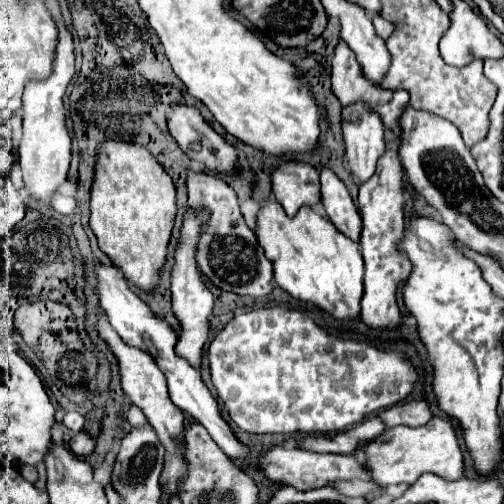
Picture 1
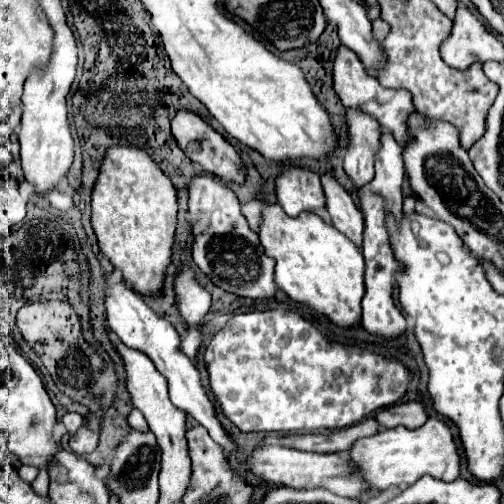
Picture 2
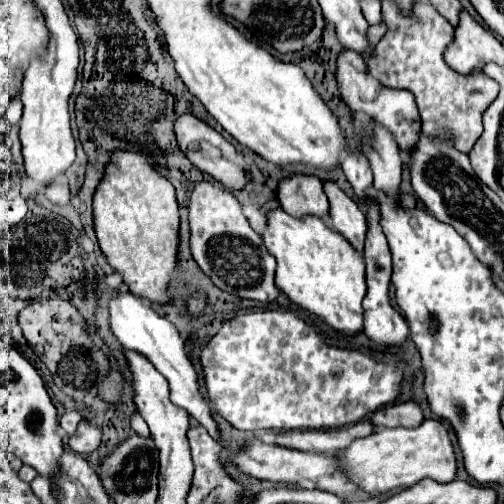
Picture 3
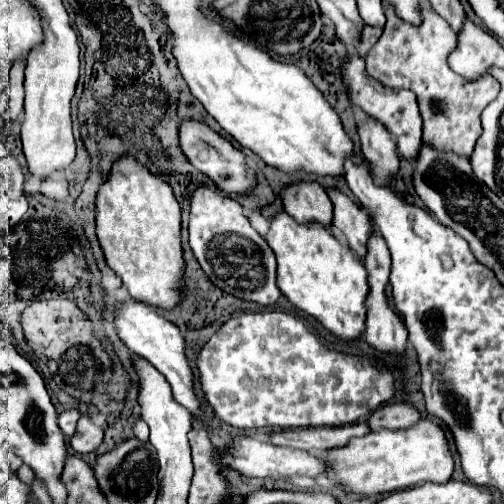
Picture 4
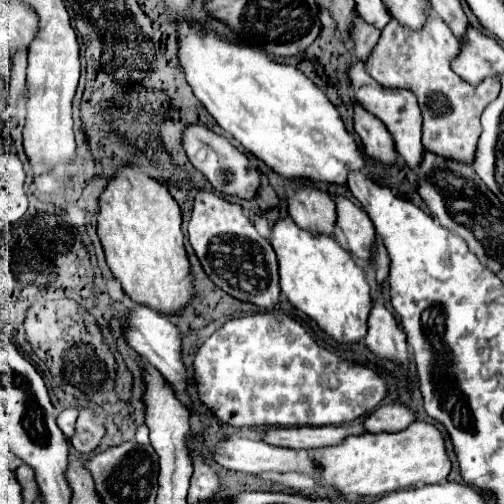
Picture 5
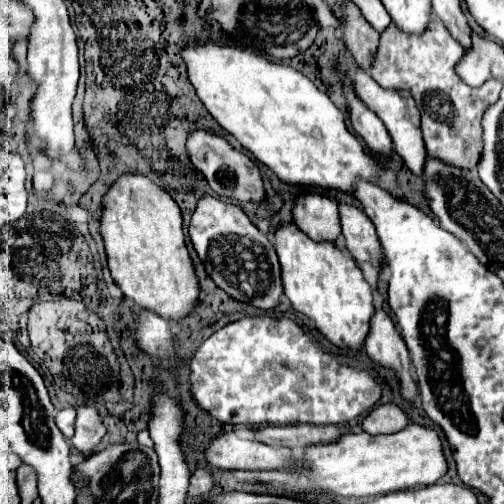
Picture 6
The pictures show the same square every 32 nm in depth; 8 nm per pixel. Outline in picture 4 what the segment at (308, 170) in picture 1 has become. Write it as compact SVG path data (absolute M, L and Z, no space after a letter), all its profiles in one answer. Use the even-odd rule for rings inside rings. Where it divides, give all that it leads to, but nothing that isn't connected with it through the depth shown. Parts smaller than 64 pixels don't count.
M300 182L282 190L284 210L298 222L310 224L318 222L320 226L332 226L332 200L318 182Z

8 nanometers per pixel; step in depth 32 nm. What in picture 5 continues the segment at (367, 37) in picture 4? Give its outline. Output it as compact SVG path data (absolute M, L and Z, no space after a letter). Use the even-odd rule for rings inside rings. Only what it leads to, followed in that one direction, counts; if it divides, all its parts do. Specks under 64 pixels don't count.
M356 12L354 18L352 18L348 36L350 36L348 40L350 40L350 44L352 44L352 52L354 52L356 60L360 60L360 62L366 64L372 48L376 46L378 38L380 38L380 32L378 32L374 26L366 24L366 22L358 16L358 12Z

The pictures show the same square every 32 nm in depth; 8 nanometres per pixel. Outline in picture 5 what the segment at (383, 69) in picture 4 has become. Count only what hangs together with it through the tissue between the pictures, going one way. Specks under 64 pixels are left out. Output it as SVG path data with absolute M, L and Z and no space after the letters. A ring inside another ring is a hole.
M428 16L428 24L420 32L408 32L408 28L400 28L400 24L390 20L368 58L366 72L384 88L404 88L416 94L422 110L422 142L428 152L472 166L482 134L480 116L498 98L500 80L488 78L478 86L460 80L450 66L458 54L460 40L448 32L448 26L438 16Z

